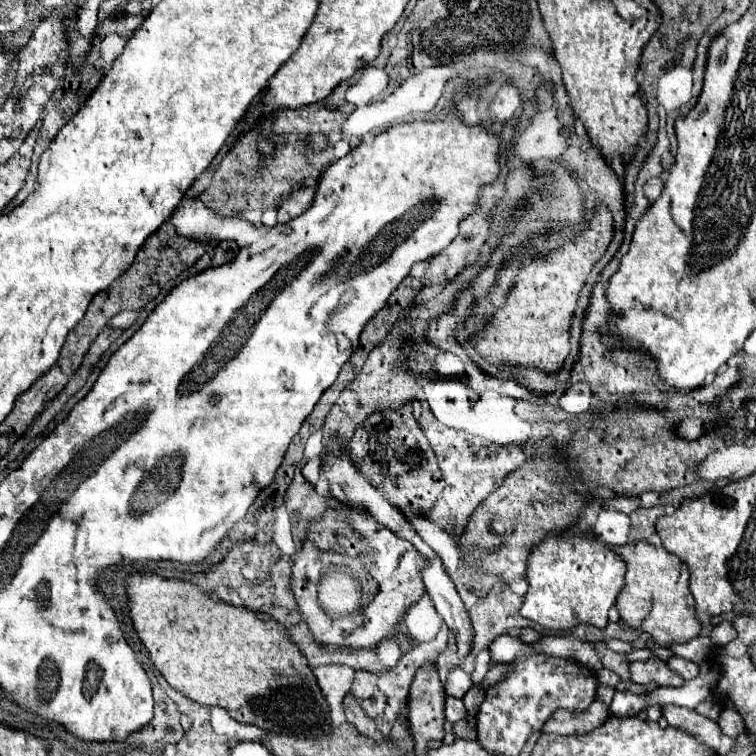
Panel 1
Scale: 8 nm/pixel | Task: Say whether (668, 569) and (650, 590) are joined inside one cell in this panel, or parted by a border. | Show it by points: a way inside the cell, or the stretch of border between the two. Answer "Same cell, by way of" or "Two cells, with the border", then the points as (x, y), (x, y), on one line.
Same cell, by way of (660, 580)

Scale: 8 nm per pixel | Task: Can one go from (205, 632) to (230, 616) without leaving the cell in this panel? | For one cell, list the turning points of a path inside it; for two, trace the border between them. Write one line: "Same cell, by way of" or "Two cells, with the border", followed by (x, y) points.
Same cell, by way of (220, 626)

